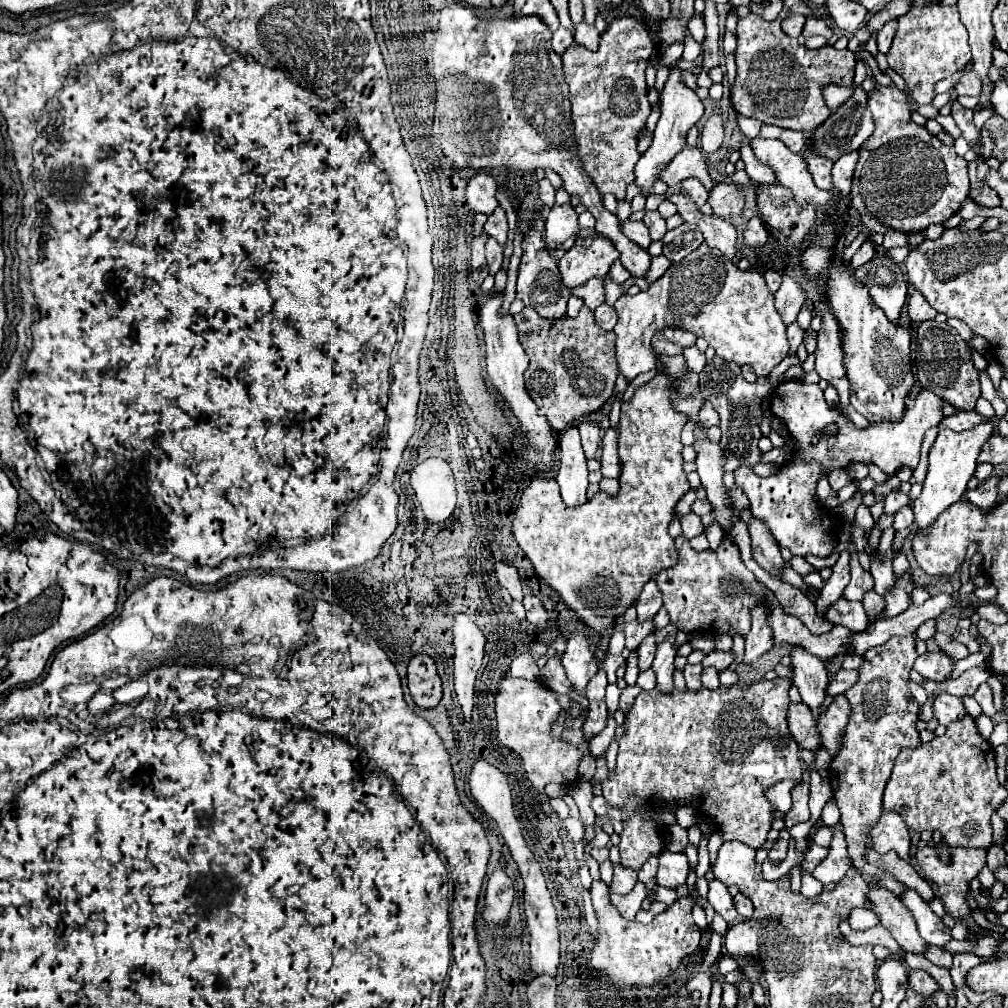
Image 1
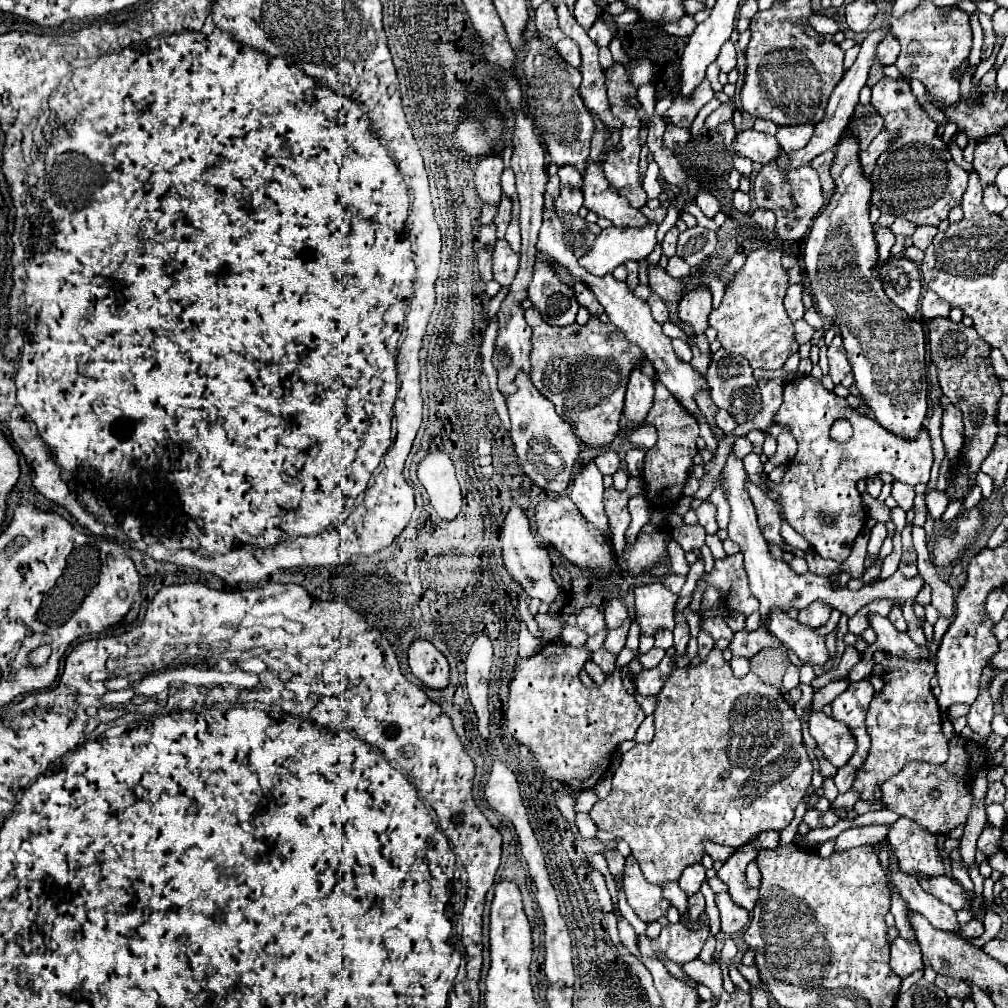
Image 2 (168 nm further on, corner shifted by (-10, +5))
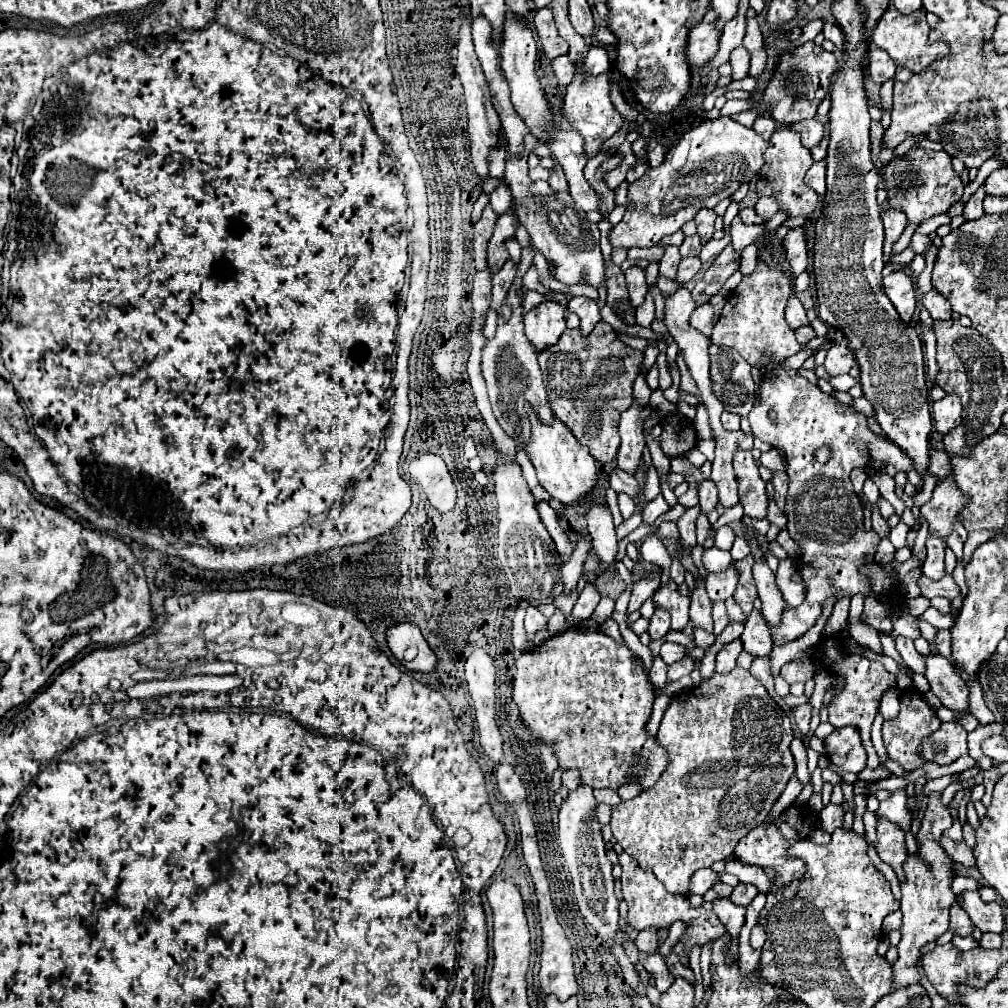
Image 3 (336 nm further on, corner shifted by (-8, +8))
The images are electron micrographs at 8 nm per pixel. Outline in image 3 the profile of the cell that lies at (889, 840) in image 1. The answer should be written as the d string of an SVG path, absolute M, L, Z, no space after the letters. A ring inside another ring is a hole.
M929 793L929 803L921 821L921 831L917 835L917 843L919 843L919 853L921 857L909 857L905 861L905 877L907 881L901 883L901 911L903 911L903 925L901 925L901 941L899 941L899 959L893 963L893 989L903 989L915 983L921 983L921 975L917 971L917 961L921 959L921 947L927 945L929 941L935 941L939 935L943 935L949 929L949 905L955 903L955 895L951 891L951 861L947 857L947 853L941 849L939 845L939 837L945 829L949 829L953 825L951 821L951 813L949 809L941 803L941 793Z

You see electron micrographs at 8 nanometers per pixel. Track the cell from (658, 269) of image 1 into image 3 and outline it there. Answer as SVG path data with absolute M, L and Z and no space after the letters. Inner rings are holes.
M685 257L685 259L681 259L679 269L677 269L677 283L679 285L687 283L689 279L693 279L697 275L699 269L701 269L701 259L699 257Z

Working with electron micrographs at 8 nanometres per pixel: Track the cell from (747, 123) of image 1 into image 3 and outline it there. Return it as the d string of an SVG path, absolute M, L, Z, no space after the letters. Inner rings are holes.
M763 115L763 117L759 117L759 119L755 121L753 131L757 131L765 141L769 141L769 137L771 137L773 131L775 131L775 121L773 121L769 115Z

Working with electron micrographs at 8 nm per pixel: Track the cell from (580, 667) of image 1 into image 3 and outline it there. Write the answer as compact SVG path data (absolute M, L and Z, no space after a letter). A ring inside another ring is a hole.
M587 583L585 589L579 593L579 599L577 599L575 607L573 607L573 615L577 619L583 619L583 621L589 619L589 615L595 611L599 599L601 599L601 595L599 595L597 587L593 583Z

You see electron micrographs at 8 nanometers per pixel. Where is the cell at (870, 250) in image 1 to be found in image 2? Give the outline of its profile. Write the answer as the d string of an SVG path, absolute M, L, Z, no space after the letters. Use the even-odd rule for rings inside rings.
M877 228L875 240L877 240L877 250L879 250L879 264L883 264L889 258L891 246L895 244L895 236L891 234L889 228Z

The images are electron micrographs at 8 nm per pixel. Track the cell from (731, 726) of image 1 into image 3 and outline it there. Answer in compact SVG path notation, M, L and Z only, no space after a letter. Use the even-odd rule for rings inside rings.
M735 667L729 675L719 675L719 673L715 673L709 681L701 683L699 687L675 695L675 697L671 699L669 709L665 711L665 717L663 717L661 727L659 727L659 733L657 733L657 741L667 749L667 753L669 753L669 757L671 757L671 763L669 763L669 767L663 771L661 779L655 783L653 789L643 791L643 793L639 793L635 799L631 799L631 801L621 801L619 805L613 807L611 831L613 831L615 841L623 847L623 851L625 851L627 855L635 857L635 859L641 863L643 869L651 869L651 871L655 873L655 877L665 885L665 889L667 889L669 893L689 895L689 881L691 881L691 875L693 875L697 869L711 867L715 861L723 861L723 859L731 857L731 855L733 855L733 849L735 849L735 845L741 841L741 837L745 837L751 829L759 827L759 825L765 821L765 817L769 815L773 803L775 803L777 797L785 791L789 777L795 773L795 761L793 761L793 755L791 755L791 751L789 751L791 739L793 739L793 727L791 727L789 715L773 701L773 697L765 691L765 687L763 687L747 669Z

